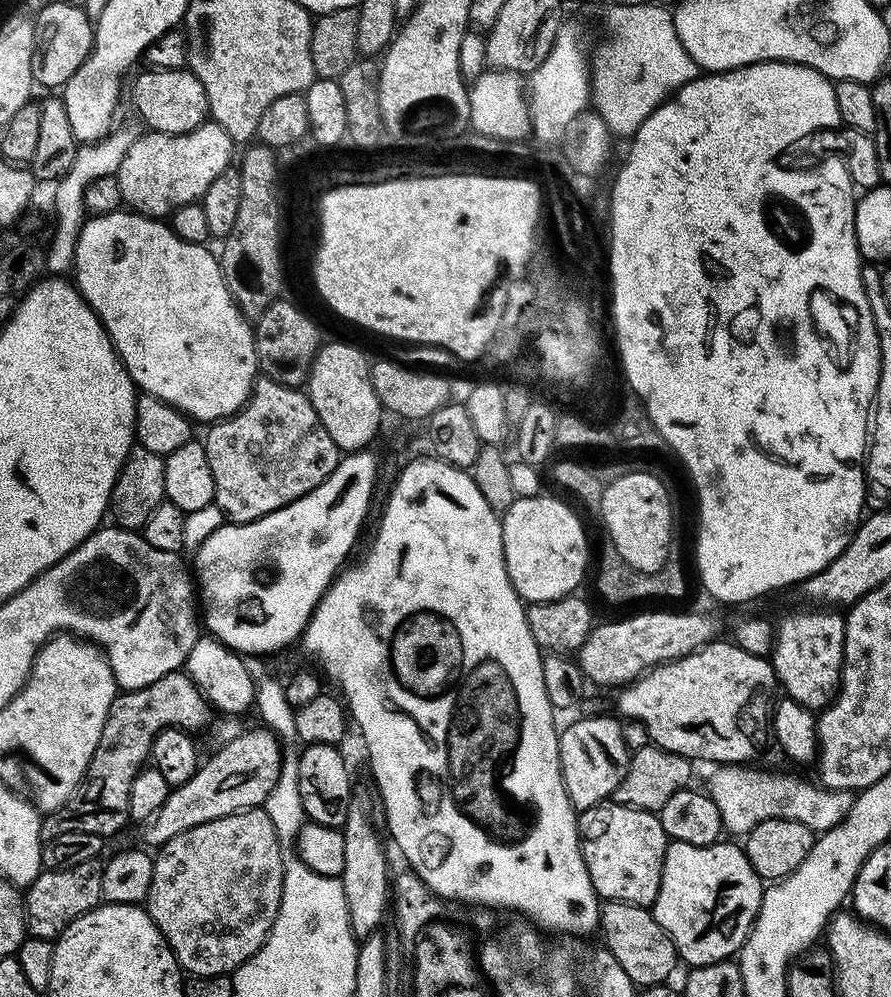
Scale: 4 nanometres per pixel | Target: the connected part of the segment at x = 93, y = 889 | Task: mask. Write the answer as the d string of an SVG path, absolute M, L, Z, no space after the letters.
M87 867L71 868L61 872L41 871L40 877L28 885L23 893L24 922L29 937L37 936L43 940L55 941L60 933L82 914L101 903L99 879L88 873Z

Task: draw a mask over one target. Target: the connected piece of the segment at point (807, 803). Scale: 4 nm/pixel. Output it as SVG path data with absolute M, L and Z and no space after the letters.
M720 766L708 780L708 797L718 808L725 829L746 834L755 824L767 820L802 822L813 834L828 832L850 814L855 795L848 790L825 788L819 783L799 780L796 776L775 776L772 772L751 772L748 766Z

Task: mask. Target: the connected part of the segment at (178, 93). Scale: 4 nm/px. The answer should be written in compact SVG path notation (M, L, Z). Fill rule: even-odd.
M150 68L147 71L138 75L132 86L132 102L151 131L177 136L194 131L207 121L209 100L205 87L194 73L187 68L168 71Z

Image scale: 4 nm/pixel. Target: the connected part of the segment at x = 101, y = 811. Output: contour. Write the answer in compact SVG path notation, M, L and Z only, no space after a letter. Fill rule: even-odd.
M184 670L158 678L158 682L149 688L117 695L108 711L100 745L96 747L84 779L57 812L43 817L43 835L51 838L82 830L111 838L115 832L122 831L130 824L128 812L132 780L139 775L142 766L149 763L150 749L157 734L166 728L179 728L196 734L199 728L207 726L211 716L214 716L212 705Z

